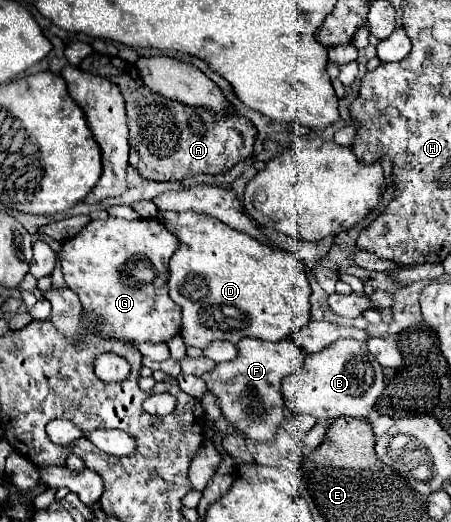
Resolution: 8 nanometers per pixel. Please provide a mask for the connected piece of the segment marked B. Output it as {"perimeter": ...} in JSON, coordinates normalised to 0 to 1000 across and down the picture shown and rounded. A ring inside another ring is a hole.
{"perimeter":[[[785,651],[741,655],[727,670],[683,678],[670,709],[630,728],[625,755],[634,778],[656,793],[687,793],[705,805],[741,805],[749,797],[780,797],[816,805],[829,789],[834,766],[851,747],[851,716],[829,682],[812,670],[812,659]]]}

